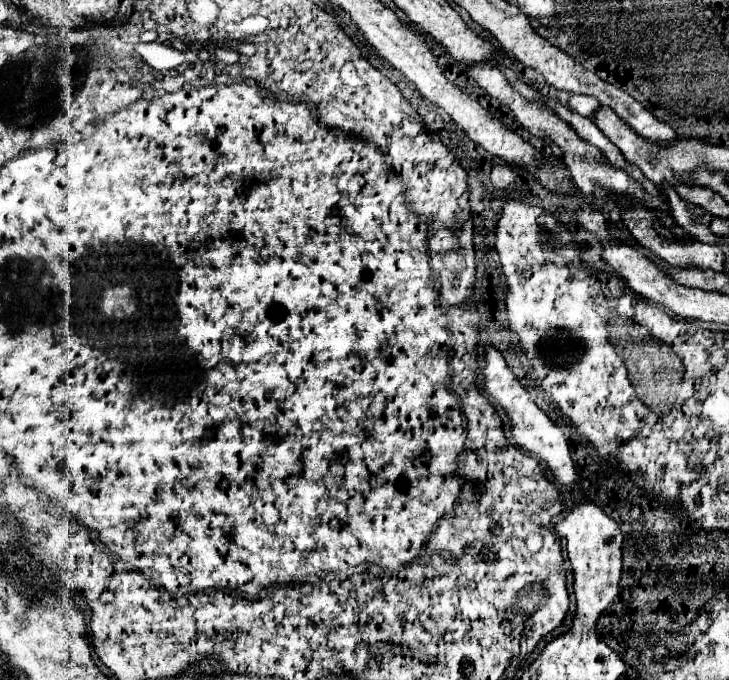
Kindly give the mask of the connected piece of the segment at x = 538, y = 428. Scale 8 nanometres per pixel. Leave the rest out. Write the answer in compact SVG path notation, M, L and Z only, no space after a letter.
M487 348L485 352L485 370L483 370L483 376L485 376L485 392L489 394L489 398L493 398L495 402L499 402L511 422L513 422L513 428L511 428L511 434L513 434L513 440L517 446L529 450L531 454L539 456L551 470L551 476L557 484L563 484L563 486L577 486L579 484L579 476L575 472L575 466L573 466L573 460L569 456L569 444L567 444L567 438L563 434L563 430L551 422L551 418L533 402L531 394L521 386L521 382L515 378L515 374L509 370L509 366L505 364L503 360L503 354L495 348Z

